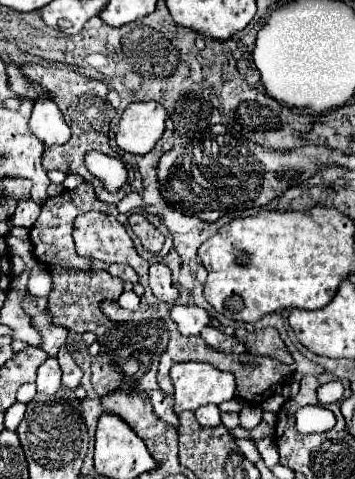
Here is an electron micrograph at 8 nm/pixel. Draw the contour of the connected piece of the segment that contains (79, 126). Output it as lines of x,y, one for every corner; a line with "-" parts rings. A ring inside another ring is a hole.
23,64
19,70
35,84
39,84
45,92
49,92
49,98
59,106
59,110
65,116
65,122
71,126
71,140
63,145
53,145
45,148
43,152
43,168
45,170
61,170
65,174
79,174
83,176
89,184
93,184
95,194
99,200
111,204
118,204
127,194
126,186
121,187
116,193
109,193
105,190
102,181
93,176
87,166
85,166
85,154
89,150
99,150
99,152
109,152
107,146
107,134
109,134
109,124
115,116
115,110
111,108
107,100
107,86
99,80
91,80
79,72
73,72
69,68
47,68
41,64

